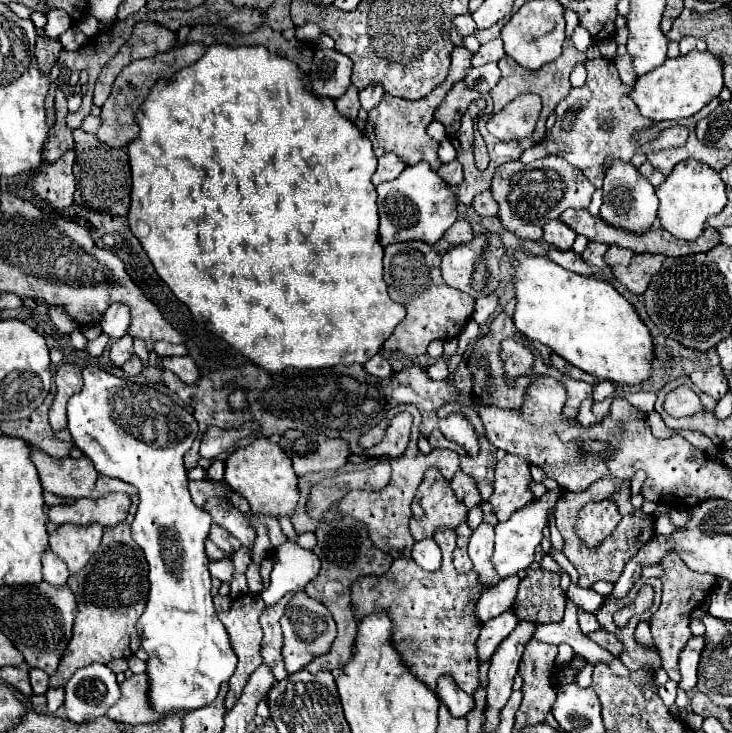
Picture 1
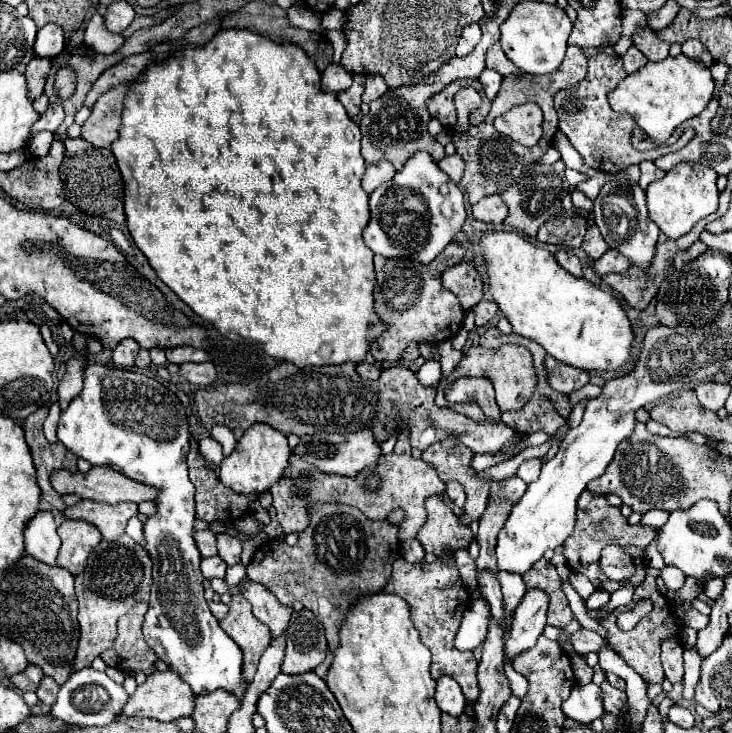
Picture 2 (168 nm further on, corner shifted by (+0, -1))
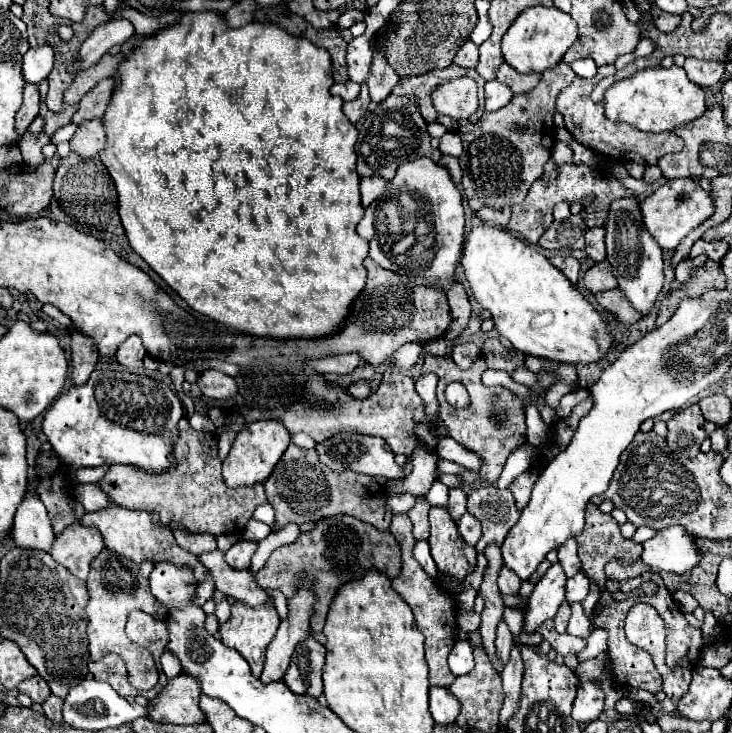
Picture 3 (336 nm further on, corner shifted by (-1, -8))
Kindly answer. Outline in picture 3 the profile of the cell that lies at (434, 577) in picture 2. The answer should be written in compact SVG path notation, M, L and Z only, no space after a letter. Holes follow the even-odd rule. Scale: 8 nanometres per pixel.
M394 514L392 516L392 524L390 524L390 532L402 546L402 572L400 576L392 582L392 588L408 602L408 606L414 612L416 618L416 626L418 630L426 636L426 662L428 662L428 672L430 672L430 684L434 686L450 686L454 682L454 676L448 668L448 654L456 642L456 602L452 600L452 596L442 590L440 586L436 586L430 576L422 570L422 566L416 562L416 558L412 556L412 548L416 539L412 533L412 522L407 514Z

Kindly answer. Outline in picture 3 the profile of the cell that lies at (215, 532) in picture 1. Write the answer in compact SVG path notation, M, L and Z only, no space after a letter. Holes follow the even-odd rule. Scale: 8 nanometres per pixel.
M240 540L230 550L226 550L226 562L236 570L250 570L250 558L256 552L256 548L256 542Z

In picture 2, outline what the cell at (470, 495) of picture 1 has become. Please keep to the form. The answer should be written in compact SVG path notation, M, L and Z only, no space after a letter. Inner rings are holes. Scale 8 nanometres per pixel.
M459 481L447 483L447 495L449 495L449 499L451 499L451 503L455 507L463 507L465 505L465 489L463 489L463 485Z

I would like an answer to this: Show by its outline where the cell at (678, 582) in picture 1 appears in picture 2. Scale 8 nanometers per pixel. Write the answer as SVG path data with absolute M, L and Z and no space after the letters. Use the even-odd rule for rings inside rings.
M665 639L661 647L661 663L665 669L665 677L675 685L683 681L683 647L677 639Z

